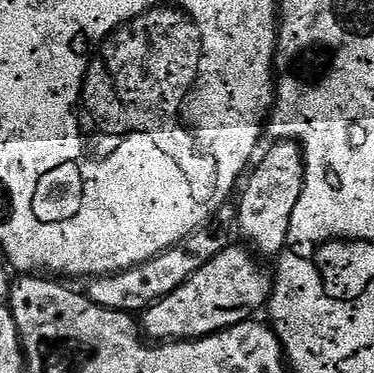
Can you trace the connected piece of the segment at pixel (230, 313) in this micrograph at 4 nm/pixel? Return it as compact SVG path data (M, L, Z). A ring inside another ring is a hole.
M239 247L224 248L222 254L210 258L202 270L182 282L178 290L145 308L142 313L143 335L152 342L197 340L253 319L257 315L255 312L259 308L261 311L272 299L274 276L259 264L261 261L247 247Z

